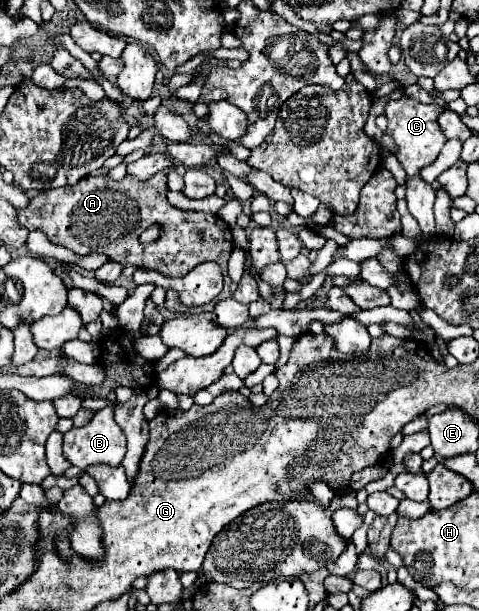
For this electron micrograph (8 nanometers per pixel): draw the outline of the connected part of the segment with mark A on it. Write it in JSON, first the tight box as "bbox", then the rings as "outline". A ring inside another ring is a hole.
{"bbox":[17,173,233,297],"outline":[[[155,173],[147,181],[139,181],[131,175],[125,175],[121,181],[97,175],[85,177],[71,187],[41,191],[29,199],[27,207],[17,209],[17,217],[19,223],[29,231],[43,231],[51,243],[63,245],[79,257],[89,253],[105,253],[123,265],[155,269],[167,277],[185,277],[195,265],[203,261],[217,261],[225,277],[225,287],[219,297],[231,297],[227,261],[233,251],[233,235],[229,225],[217,215],[181,211],[167,201],[165,193],[167,177],[163,173]],[[151,225],[161,225],[159,241],[141,245],[137,237]]]}

